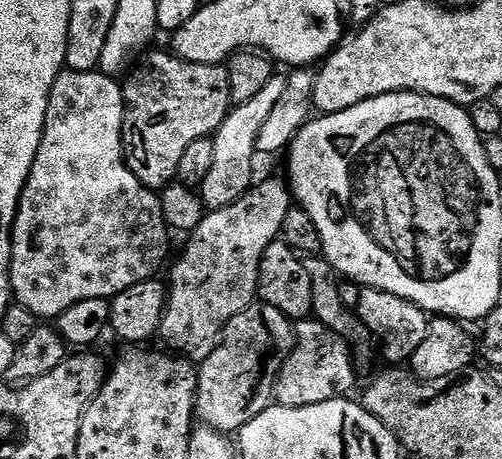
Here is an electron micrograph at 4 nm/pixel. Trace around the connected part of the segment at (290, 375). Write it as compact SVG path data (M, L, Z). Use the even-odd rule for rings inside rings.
M318 321L296 322L291 352L274 376L274 402L281 407L304 407L346 396L346 391L355 383L351 355L353 359L347 340L330 331L325 324Z

